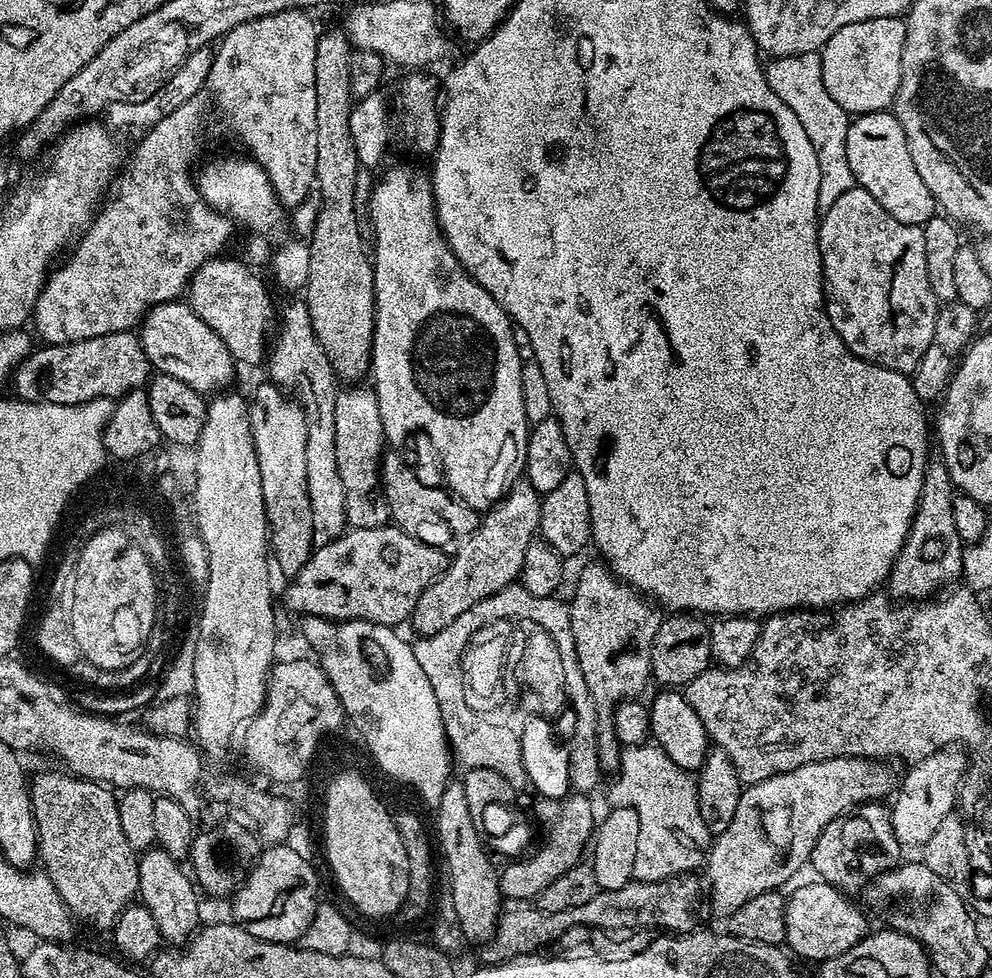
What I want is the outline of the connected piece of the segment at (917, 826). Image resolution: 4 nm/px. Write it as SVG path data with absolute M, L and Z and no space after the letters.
M941 750L933 756L925 756L911 768L913 769L905 778L904 785L901 788L899 785L891 801L893 804L890 804L890 811L894 834L898 838L901 849L920 850L923 849L926 842L930 842L938 826L942 826L945 818L953 815L957 807L958 797L962 791L960 783L963 780L965 783L966 780L966 756L965 753L963 756L960 752Z

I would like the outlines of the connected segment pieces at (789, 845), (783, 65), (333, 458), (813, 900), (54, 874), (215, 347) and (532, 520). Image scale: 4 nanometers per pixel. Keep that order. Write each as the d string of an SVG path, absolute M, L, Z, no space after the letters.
M841 756L834 760L820 760L818 763L807 764L801 768L795 768L790 772L783 772L778 776L771 776L768 780L763 780L758 784L749 784L741 791L740 801L738 802L738 810L734 810L734 822L730 822L730 826L726 826L726 830L720 836L715 837L711 841L706 857L706 873L708 872L708 884L706 880L706 888L712 891L712 908L722 918L729 918L734 915L739 908L746 906L746 902L750 902L752 898L758 898L758 894L763 892L774 892L783 889L784 883L799 870L800 867L807 865L812 858L812 851L818 842L818 838L822 834L822 830L826 830L826 826L830 826L830 822L840 819L841 816L849 815L853 810L862 804L869 802L880 802L885 798L891 797L894 792L894 784L892 788L892 772L891 767L885 766L880 762L873 762L863 758L855 758L853 756Z
M807 52L806 54L798 54L797 56L778 56L769 59L764 68L764 73L766 74L766 82L770 82L770 90L774 90L774 94L778 94L778 98L782 98L782 102L786 102L786 106L790 106L790 110L794 110L794 115L798 117L798 122L802 122L802 130L806 130L806 134L810 138L810 146L814 146L814 154L818 154L818 170L820 171L818 206L820 207L821 213L830 212L832 207L842 198L842 194L846 194L851 188L857 187L854 174L850 170L850 161L846 159L846 130L850 123L849 113L844 112L842 106L838 106L838 102L834 102L834 98L830 98L830 90L826 90L826 86L822 82L822 62L820 61L819 52Z
M296 298L293 304L284 308L284 313L279 313L278 328L281 328L280 337L275 337L270 348L270 359L267 361L266 369L270 375L271 383L278 388L283 388L285 393L291 395L292 399L300 405L306 418L306 486L308 497L312 507L312 523L324 527L328 538L336 538L345 531L348 519L346 518L346 489L342 487L342 477L338 474L338 454L334 442L334 406L336 405L336 394L338 391L338 377L326 350L322 350L322 342L312 329L312 318L308 313L307 303L303 299Z
M815 883L804 884L793 896L787 897L787 947L793 957L801 956L804 960L816 960L815 962L847 957L864 939L870 925L839 888L833 884Z
M44 772L30 780L38 860L39 863L44 863L41 864L43 871L48 873L62 902L79 923L81 920L92 928L111 930L116 927L116 920L125 908L137 899L140 865L138 853L132 849L130 842L126 842L126 834L122 834L122 822L118 819L117 797L113 789L73 774L65 775L60 772Z
M187 303L159 304L144 317L138 328L138 335L146 350L146 358L159 375L178 378L178 382L186 382L186 386L198 393L223 393L227 389L224 387L236 376L238 364L232 359L230 350L226 350L226 342L222 342L222 338L218 338L218 334L214 334L214 330L210 330L210 326L206 326L206 322L202 322L202 318L198 318L198 314Z
M521 478L512 485L507 496L487 513L488 516L479 521L478 527L467 540L463 541L461 550L449 563L439 578L431 584L418 598L418 606L412 611L410 624L420 631L421 637L436 636L446 626L450 626L462 614L466 614L476 604L480 604L486 598L490 598L495 592L501 592L503 588L509 587L519 577L523 566L523 559L526 557L527 547L532 544L534 537L540 531L540 501L541 493L535 492L528 484L527 479Z

